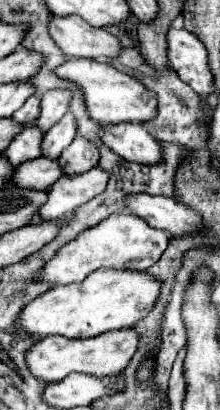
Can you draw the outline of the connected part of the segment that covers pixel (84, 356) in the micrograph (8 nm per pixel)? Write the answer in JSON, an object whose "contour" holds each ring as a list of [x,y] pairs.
{"contour":[[[123,328],[123,330],[113,330],[105,332],[101,336],[85,338],[85,340],[69,340],[63,336],[45,336],[43,340],[35,342],[35,346],[27,354],[27,366],[29,370],[47,382],[59,382],[71,372],[83,372],[83,374],[99,374],[99,376],[113,376],[121,374],[133,354],[137,352],[139,346],[139,336],[133,328]]]}

